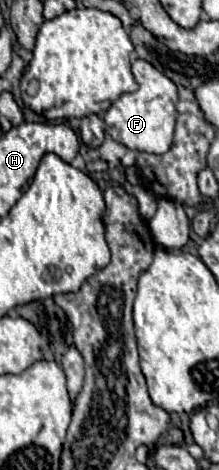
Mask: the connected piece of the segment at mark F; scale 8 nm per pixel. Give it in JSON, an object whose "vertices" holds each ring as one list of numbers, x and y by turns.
{"vertices":[[136,60,132,64,132,74,138,82,138,90,130,94,122,94,106,112,106,132,126,148,134,152,150,152,150,154,166,154,172,146,174,138,174,122,176,122,176,102,178,88,176,84,156,70,146,60]]}

